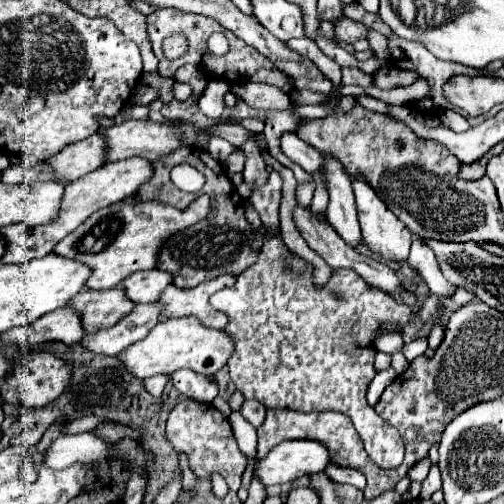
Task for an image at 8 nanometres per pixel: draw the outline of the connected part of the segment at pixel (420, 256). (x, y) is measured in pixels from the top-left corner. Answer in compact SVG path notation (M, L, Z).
M415 236L410 249L410 255L408 258L409 266L417 268L417 274L421 274L421 278L427 282L429 290L439 294L439 296L453 296L457 286L447 282L437 266L437 260L435 260L435 254L433 250L425 244L423 238Z

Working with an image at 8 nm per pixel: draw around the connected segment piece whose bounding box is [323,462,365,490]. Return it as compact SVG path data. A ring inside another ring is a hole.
M329 464L325 470L327 478L331 478L335 484L351 484L359 490L365 488L365 476L361 470L355 470L355 468L339 468L337 464Z

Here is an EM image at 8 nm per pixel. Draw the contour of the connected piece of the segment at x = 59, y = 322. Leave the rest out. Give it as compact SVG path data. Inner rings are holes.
M71 306L53 310L45 314L35 324L25 328L11 328L1 336L3 344L19 346L19 348L35 348L43 342L63 342L67 346L79 342L83 338L83 326L79 314Z

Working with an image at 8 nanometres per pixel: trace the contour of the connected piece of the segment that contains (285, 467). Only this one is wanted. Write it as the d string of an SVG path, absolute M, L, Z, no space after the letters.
M287 440L275 446L253 470L263 486L285 484L297 478L317 474L329 464L325 446L313 440Z

